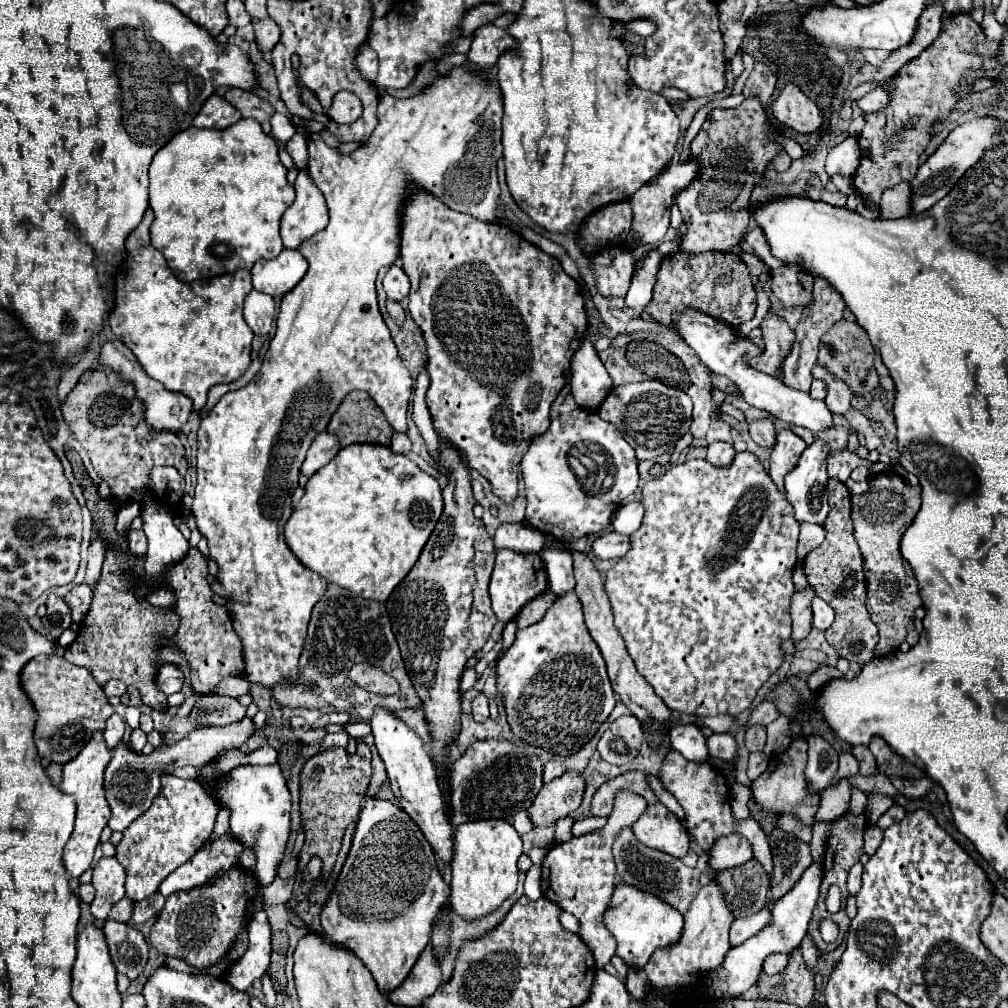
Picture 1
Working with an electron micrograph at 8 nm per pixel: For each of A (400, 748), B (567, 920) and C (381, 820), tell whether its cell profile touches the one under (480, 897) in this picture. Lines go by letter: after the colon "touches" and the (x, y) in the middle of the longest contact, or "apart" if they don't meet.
A: touches (453, 845)
B: apart
C: touches (449, 893)

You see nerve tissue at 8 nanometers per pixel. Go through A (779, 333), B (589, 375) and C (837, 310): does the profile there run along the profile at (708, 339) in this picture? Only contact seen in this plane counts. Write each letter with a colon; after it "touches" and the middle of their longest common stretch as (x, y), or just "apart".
A: touches (760, 370)
B: apart
C: touches (793, 388)

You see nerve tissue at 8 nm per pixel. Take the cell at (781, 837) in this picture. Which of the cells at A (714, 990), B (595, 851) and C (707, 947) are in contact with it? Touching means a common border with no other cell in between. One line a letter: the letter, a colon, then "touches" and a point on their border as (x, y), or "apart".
A: touches (792, 886)
B: apart
C: apart

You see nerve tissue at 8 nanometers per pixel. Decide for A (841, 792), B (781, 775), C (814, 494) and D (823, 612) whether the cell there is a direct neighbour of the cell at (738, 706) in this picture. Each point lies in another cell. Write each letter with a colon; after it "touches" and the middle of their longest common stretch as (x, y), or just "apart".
A: apart
B: apart
C: touches (792, 509)
D: apart

